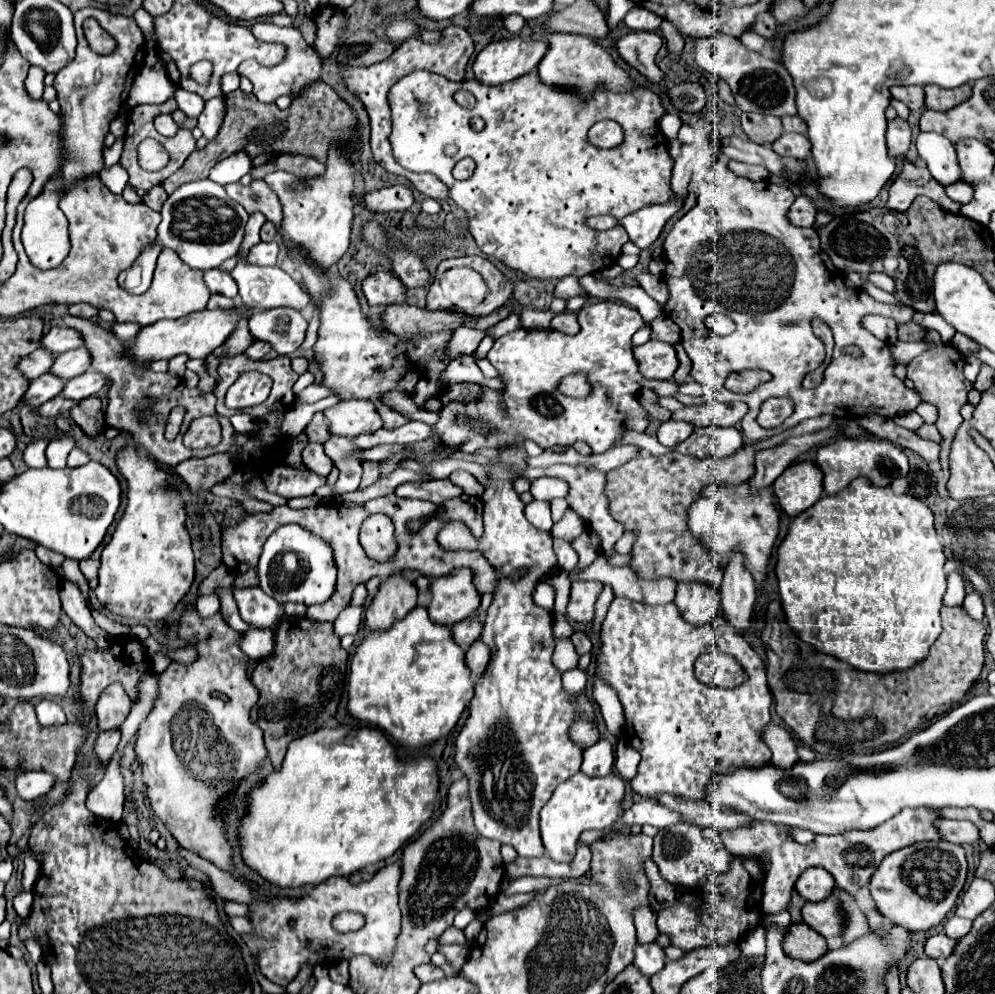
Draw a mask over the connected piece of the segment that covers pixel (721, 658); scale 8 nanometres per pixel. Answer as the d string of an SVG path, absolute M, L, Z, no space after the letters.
M705 652L695 662L695 676L705 682L719 688L735 688L743 684L747 678L745 668L741 664L723 652Z

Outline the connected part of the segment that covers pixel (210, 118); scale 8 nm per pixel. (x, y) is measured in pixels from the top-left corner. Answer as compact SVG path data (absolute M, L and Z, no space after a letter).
M213 98L207 102L205 110L199 116L199 130L203 132L203 138L213 140L223 124L225 118L225 100L223 98Z

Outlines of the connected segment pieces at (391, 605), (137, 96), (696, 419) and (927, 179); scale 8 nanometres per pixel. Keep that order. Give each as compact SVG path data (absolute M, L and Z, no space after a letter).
M401 574L389 576L373 596L365 610L365 626L369 632L385 632L397 620L403 620L417 606L417 588Z
M141 68L141 72L133 80L127 106L133 108L139 104L161 104L173 96L173 90L175 86L165 70Z
M707 402L703 406L685 406L677 412L673 412L673 420L689 422L695 428L735 426L745 416L745 412L747 412L747 408L741 402L733 402L733 404Z
M905 160L901 174L895 178L895 182L889 188L887 206L891 210L905 212L909 208L911 200L915 200L917 196L931 196L931 198L935 198L937 204L941 204L941 208L945 208L949 212L959 212L959 208L961 208L961 204L947 198L945 188L931 176L931 172L927 168L917 168L915 164Z

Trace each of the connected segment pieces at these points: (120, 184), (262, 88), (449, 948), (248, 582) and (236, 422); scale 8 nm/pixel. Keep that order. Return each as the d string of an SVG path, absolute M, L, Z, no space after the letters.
M117 164L117 166L113 166L113 168L105 168L105 170L101 172L101 176L103 176L103 184L105 184L113 194L121 194L123 188L125 188L125 184L127 184L127 180L129 180L129 176L127 176L125 168L121 168L121 164Z
M257 22L253 28L251 28L253 36L261 42L283 42L287 44L287 60L283 60L279 66L273 66L273 68L263 68L259 66L257 60L245 60L241 66L239 66L239 74L249 78L251 84L253 84L253 94L261 100L261 102L267 102L267 104L273 104L281 94L283 96L289 96L289 98L299 98L303 94L303 90L307 90L313 82L321 80L321 68L323 68L323 62L321 58L315 54L315 50L303 40L301 32L293 26L277 26L273 22Z
M450 944L439 946L438 952L446 957L455 972L460 972L469 957L470 950L464 945Z
M251 568L249 572L243 572L243 574L235 576L235 586L255 586L255 584L259 584L255 568Z
M243 412L231 416L231 424L233 424L235 432L251 432L251 430L257 430L257 422L249 414L243 414Z

